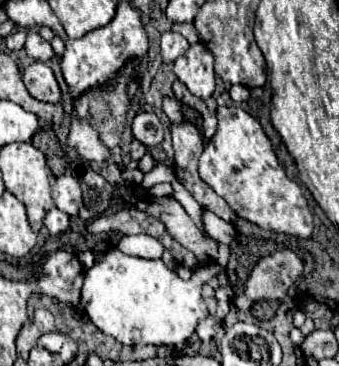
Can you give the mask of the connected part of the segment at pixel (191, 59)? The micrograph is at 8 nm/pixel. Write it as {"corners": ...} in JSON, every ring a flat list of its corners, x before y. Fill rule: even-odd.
{"corners":[[192,44,176,62,174,62,174,74,186,88,206,100,214,92,214,56,212,52,202,44]]}

